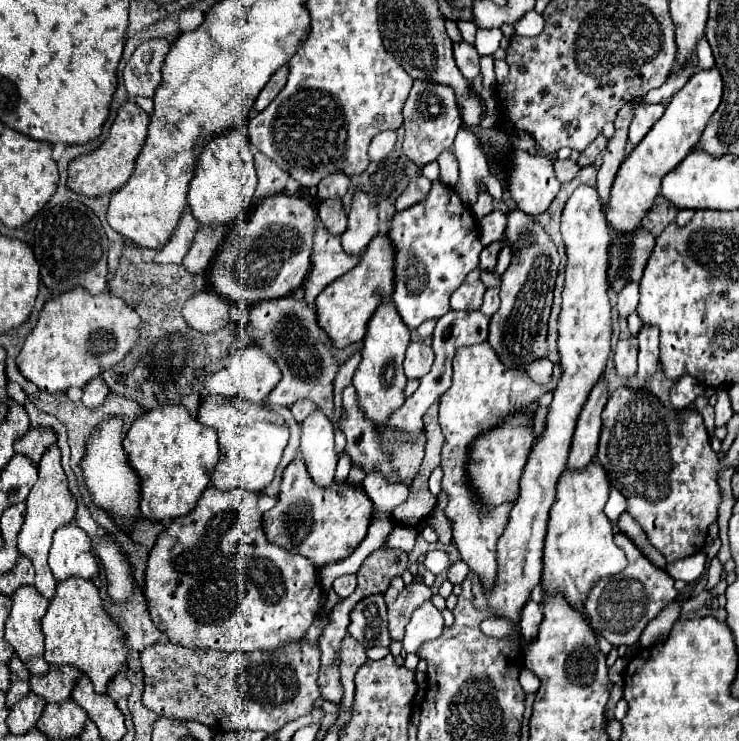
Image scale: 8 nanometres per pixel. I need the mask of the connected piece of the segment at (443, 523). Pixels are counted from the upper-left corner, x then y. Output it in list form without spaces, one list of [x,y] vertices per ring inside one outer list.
[[[434,510],[432,516],[428,516],[428,526],[432,526],[438,532],[438,540],[442,544],[450,544],[452,542],[452,522],[446,518],[446,514],[442,510]]]

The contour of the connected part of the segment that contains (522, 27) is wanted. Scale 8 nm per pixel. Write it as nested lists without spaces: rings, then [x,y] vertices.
[[[536,10],[526,12],[526,16],[522,16],[518,24],[514,24],[516,34],[522,34],[522,36],[536,36],[542,32],[542,28],[544,28],[544,18]]]

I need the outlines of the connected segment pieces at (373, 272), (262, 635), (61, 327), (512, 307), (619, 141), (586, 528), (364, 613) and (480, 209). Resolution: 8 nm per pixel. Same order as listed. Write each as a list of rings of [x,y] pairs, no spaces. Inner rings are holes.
[[[384,234],[376,236],[368,244],[356,268],[346,272],[346,276],[334,280],[334,284],[328,284],[318,294],[316,298],[318,324],[330,336],[336,348],[362,342],[366,336],[366,324],[370,322],[370,316],[374,316],[382,298],[388,300],[392,296],[392,290],[394,290],[394,244],[390,244],[390,236]]]
[[[208,486],[194,512],[188,512],[184,518],[176,518],[156,540],[154,548],[148,554],[146,560],[146,586],[144,586],[144,596],[148,602],[148,612],[150,618],[154,620],[156,628],[168,636],[168,642],[180,644],[186,648],[212,648],[212,650],[224,650],[224,652],[254,652],[254,650],[276,650],[282,648],[288,642],[298,642],[306,634],[306,630],[312,626],[312,622],[320,616],[322,612],[322,588],[318,582],[318,570],[314,564],[300,554],[292,554],[276,544],[272,544],[264,530],[262,530],[262,512],[258,510],[258,494],[256,492],[246,492],[244,488],[236,488],[232,492],[220,492],[214,486]]]
[[[74,288],[50,298],[44,304],[34,330],[28,334],[18,354],[18,368],[32,384],[36,384],[46,392],[64,392],[70,386],[84,388],[88,380],[124,360],[124,356],[130,352],[130,348],[138,338],[138,328],[140,328],[138,314],[118,296],[110,292],[94,296],[84,288]]]
[[[512,210],[508,214],[506,244],[512,246],[514,258],[510,268],[502,274],[502,304],[500,310],[490,318],[488,344],[494,348],[506,368],[526,370],[526,364],[532,364],[540,358],[548,358],[548,316],[560,258],[554,242],[546,236],[542,226],[536,224],[534,218],[530,218],[522,210]]]
[[[630,104],[622,106],[618,110],[618,116],[614,120],[616,132],[614,132],[614,136],[608,142],[602,166],[598,170],[598,184],[596,184],[596,188],[598,188],[598,196],[600,196],[602,204],[608,204],[608,200],[610,200],[610,188],[612,188],[614,178],[616,178],[616,174],[618,174],[622,162],[624,162],[624,146],[626,146],[626,140],[628,140],[630,116],[632,116]]]
[[[590,464],[586,470],[582,472],[570,472],[566,470],[560,476],[558,482],[558,494],[556,494],[556,502],[550,510],[550,522],[548,522],[548,534],[546,534],[546,548],[544,548],[544,572],[542,572],[542,594],[546,596],[564,596],[564,600],[576,610],[580,612],[588,622],[590,618],[586,616],[586,596],[590,594],[590,588],[606,578],[606,576],[614,576],[618,572],[622,572],[622,568],[626,568],[628,560],[626,554],[614,544],[614,532],[612,532],[612,522],[608,520],[608,516],[604,514],[604,504],[608,500],[608,478],[606,472],[598,466],[598,464]]]
[[[382,594],[362,598],[350,612],[348,634],[354,636],[364,648],[390,646],[392,638],[388,634],[388,614]]]
[[[480,190],[478,194],[478,202],[472,206],[472,214],[476,220],[482,220],[486,214],[492,212],[492,196],[484,190]]]

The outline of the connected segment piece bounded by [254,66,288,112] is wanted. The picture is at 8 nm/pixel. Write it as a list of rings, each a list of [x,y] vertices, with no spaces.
[[[282,66],[282,68],[268,80],[268,84],[262,88],[262,92],[258,94],[256,104],[254,104],[254,110],[256,110],[256,112],[264,110],[264,108],[274,100],[274,96],[284,88],[286,78],[288,78],[288,66]]]

